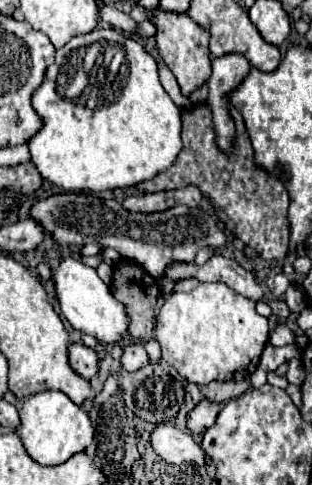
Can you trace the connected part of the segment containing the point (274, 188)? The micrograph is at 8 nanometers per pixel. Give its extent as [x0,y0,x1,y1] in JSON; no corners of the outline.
[139,105,289,259]

